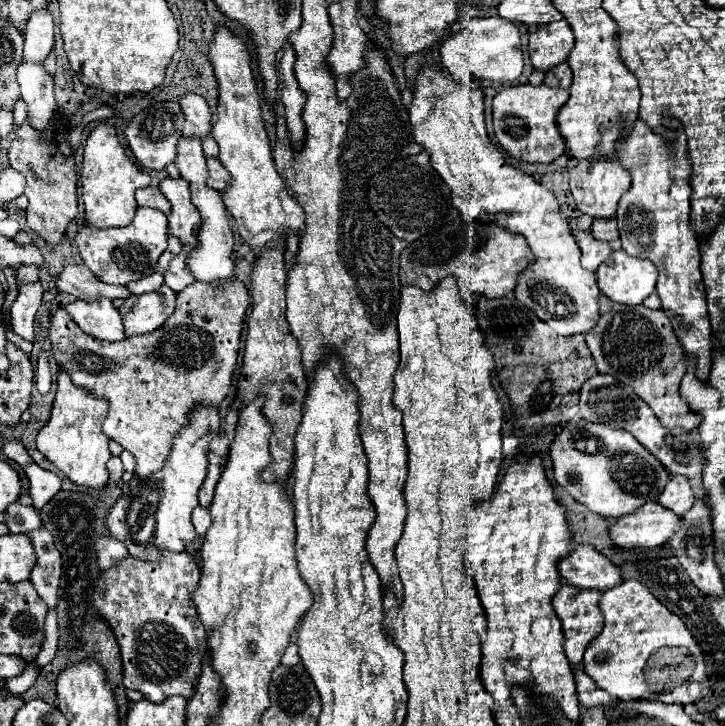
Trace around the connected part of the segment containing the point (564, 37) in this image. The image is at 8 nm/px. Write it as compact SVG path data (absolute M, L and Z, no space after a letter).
M562 19L558 23L542 25L534 33L530 33L528 53L534 69L546 71L566 61L572 47L574 47L574 33L570 25Z

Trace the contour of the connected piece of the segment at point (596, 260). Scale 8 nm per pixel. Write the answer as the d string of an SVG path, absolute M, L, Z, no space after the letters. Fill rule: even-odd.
M588 229L574 231L574 237L576 237L576 243L582 251L582 267L588 271L596 271L598 265L612 253L610 243L594 239Z

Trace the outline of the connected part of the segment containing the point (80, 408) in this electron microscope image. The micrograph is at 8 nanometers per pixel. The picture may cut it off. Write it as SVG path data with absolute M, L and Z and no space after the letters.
M60 369L58 391L52 407L50 421L38 433L36 445L40 453L50 459L70 481L76 485L86 485L100 489L108 483L106 463L112 457L108 443L110 437L102 433L102 423L108 417L108 401L92 395L92 391L72 383L68 371Z

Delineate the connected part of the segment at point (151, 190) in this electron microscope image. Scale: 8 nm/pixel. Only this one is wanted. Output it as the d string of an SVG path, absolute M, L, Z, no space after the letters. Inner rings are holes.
M144 187L144 189L138 189L136 191L136 201L140 207L152 207L152 209L158 209L162 213L168 215L168 199L160 193L158 187Z

